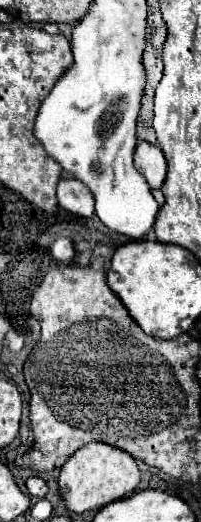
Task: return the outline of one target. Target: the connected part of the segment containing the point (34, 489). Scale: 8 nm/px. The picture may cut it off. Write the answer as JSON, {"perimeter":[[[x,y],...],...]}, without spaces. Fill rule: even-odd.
{"perimeter":[[[31,476],[26,481],[29,495],[43,498],[48,492],[47,483],[40,476]]]}

